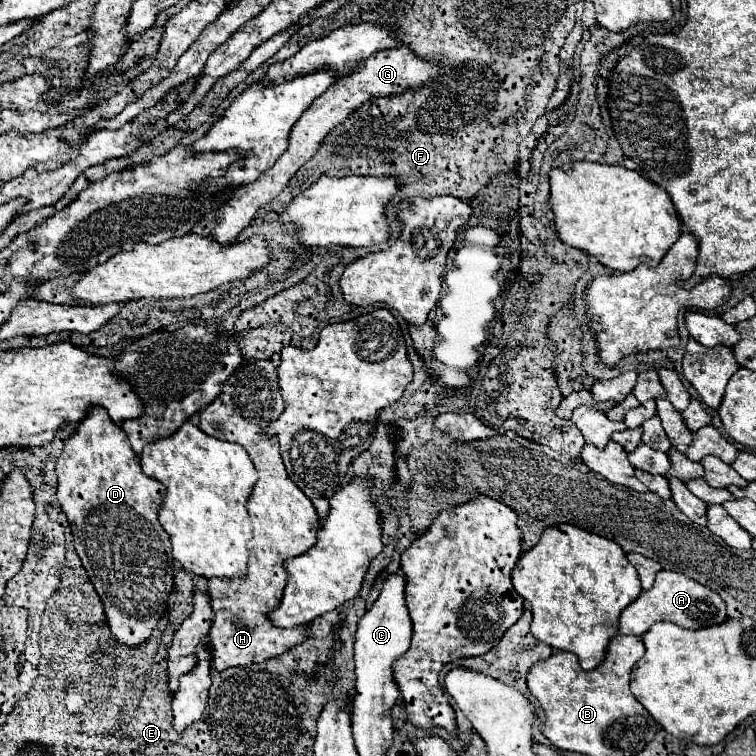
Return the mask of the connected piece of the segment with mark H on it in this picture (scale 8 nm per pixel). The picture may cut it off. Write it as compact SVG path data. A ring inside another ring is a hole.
M272 361L242 363L224 383L222 393L200 413L200 429L220 441L242 445L260 475L252 497L248 499L248 513L254 523L254 537L250 541L248 577L244 579L210 579L208 595L212 599L212 633L208 633L216 671L230 669L232 665L264 663L272 657L306 641L306 625L282 629L272 625L268 613L280 605L286 587L284 561L298 557L316 545L316 531L322 521L308 501L308 497L288 477L276 439L264 439L262 429L268 421L280 417L284 399L278 389L278 373Z

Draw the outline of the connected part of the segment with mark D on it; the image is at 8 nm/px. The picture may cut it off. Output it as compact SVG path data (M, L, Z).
M92 407L88 417L76 427L76 433L64 443L64 451L56 461L56 475L60 509L72 527L74 549L90 577L90 583L100 595L106 623L118 643L138 647L148 641L152 631L158 627L174 589L170 537L158 523L158 507L166 487L142 473L140 461L132 451L128 437L112 423L102 407Z

